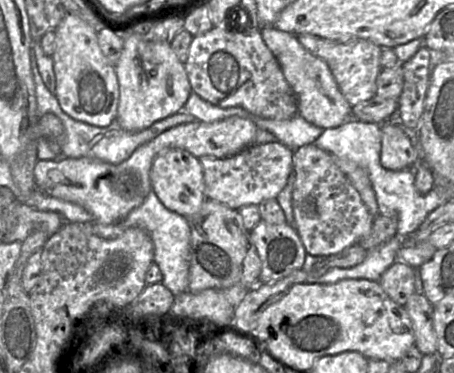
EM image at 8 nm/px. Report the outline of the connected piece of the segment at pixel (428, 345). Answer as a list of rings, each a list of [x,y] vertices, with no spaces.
[[[413,293],[405,309],[412,321],[415,346],[423,355],[437,354],[437,338],[433,327],[433,307],[424,294]]]

